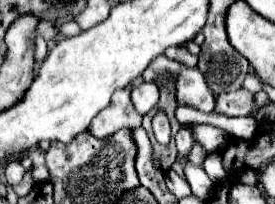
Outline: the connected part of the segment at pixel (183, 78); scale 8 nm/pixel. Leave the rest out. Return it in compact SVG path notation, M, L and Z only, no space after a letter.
M159 55L151 63L151 67L145 69L145 73L141 77L143 77L143 81L151 81L163 69L177 75L177 101L181 105L191 105L191 107L195 107L203 113L213 113L215 95L211 93L207 81L205 81L205 77L201 75L199 69L187 69L181 63L171 61L165 55Z

